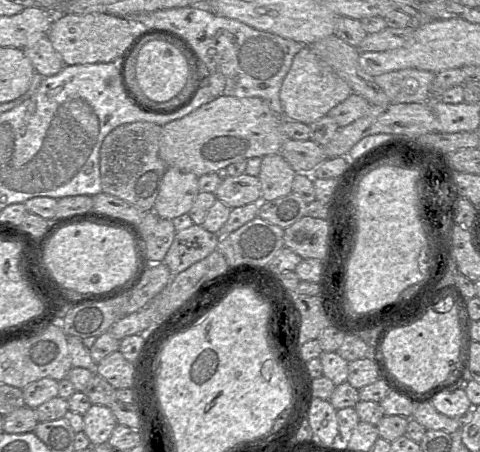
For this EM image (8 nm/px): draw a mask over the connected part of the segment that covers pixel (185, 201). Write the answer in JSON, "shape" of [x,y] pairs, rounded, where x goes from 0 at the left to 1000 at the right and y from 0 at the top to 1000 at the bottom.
{"shape":[[[348,369],[335,398],[319,467],[333,482],[360,487],[394,469],[413,427],[408,387],[363,369]]]}

